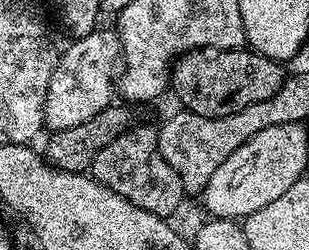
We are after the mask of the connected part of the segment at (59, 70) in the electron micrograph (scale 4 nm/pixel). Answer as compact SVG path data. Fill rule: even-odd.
M94 29L87 36L73 38L70 46L60 51L55 72L51 72L51 84L47 84L45 101L45 126L50 131L66 130L91 120L115 98L115 79L121 62L121 40L116 29Z

